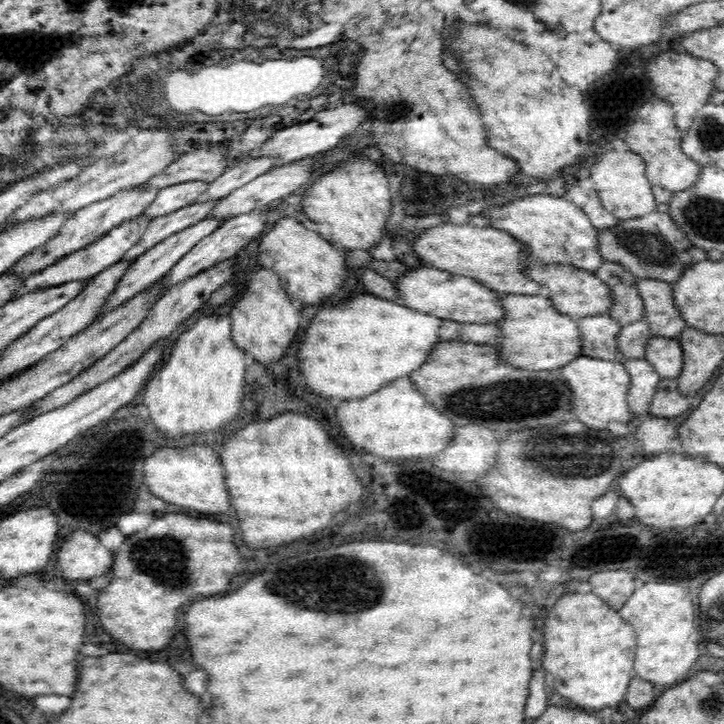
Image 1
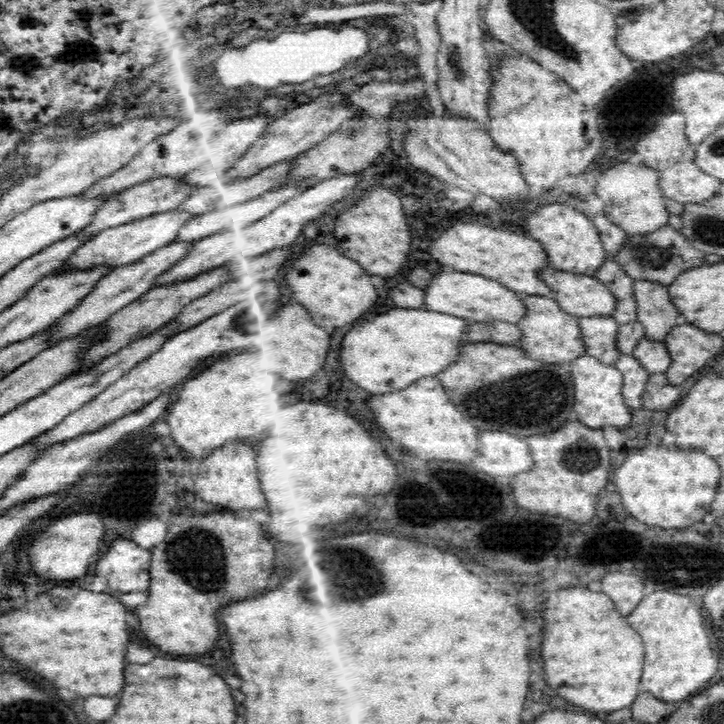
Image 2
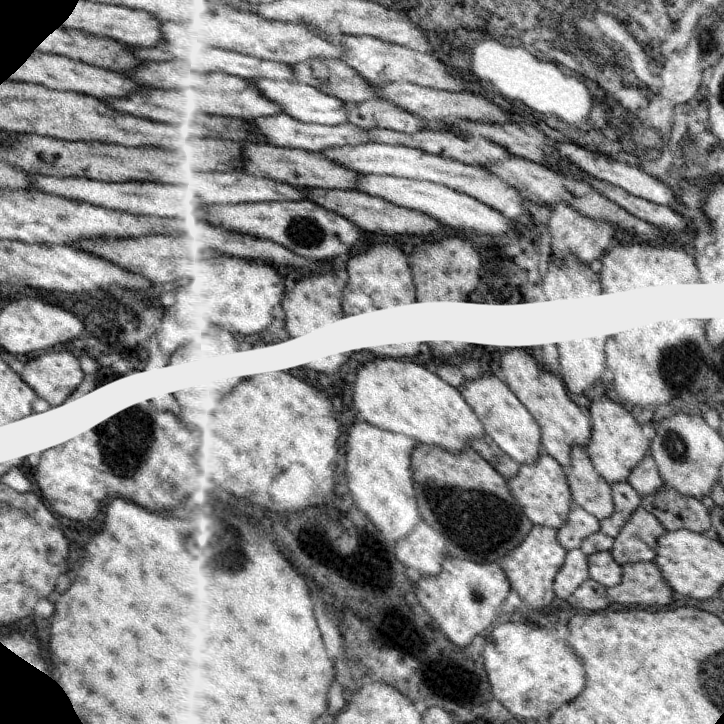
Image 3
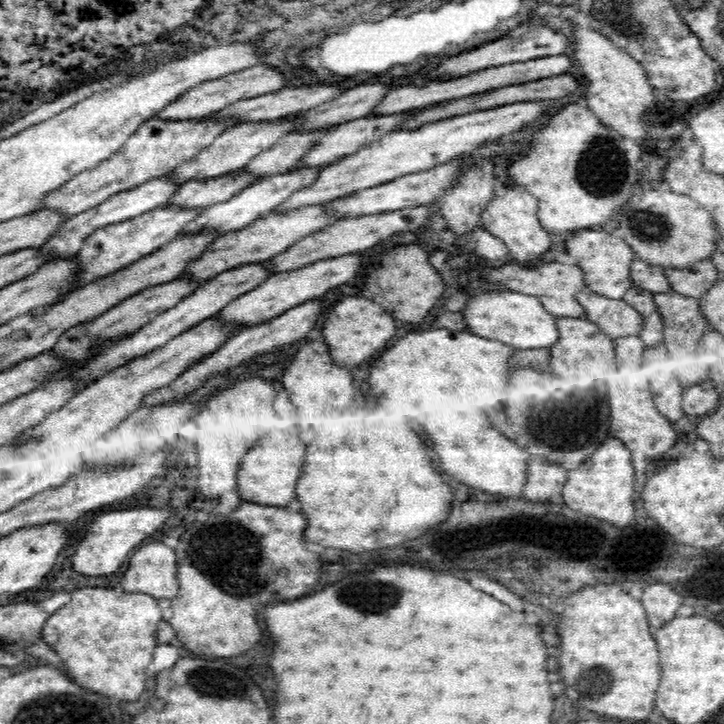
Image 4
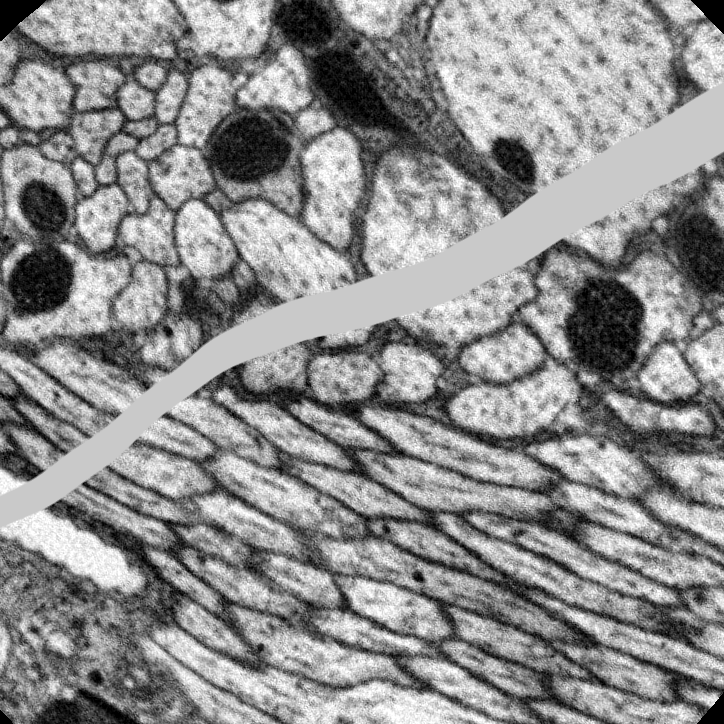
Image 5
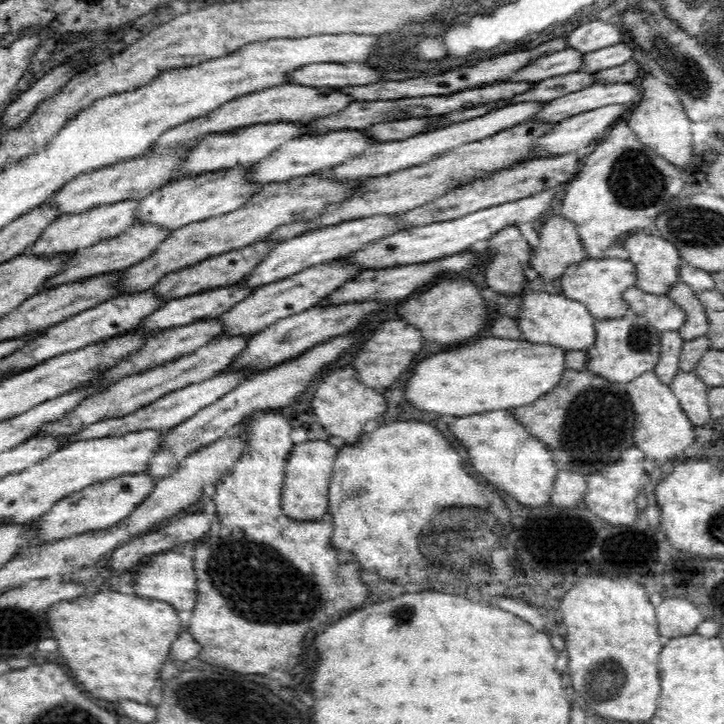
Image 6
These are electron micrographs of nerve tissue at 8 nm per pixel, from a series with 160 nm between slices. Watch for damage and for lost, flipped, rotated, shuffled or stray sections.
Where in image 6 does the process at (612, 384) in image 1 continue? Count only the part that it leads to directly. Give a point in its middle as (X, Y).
(661, 428)

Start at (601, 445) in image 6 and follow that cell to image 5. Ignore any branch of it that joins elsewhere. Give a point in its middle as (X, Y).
(253, 152)

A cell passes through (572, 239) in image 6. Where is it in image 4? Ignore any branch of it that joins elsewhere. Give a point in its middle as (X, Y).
(515, 219)

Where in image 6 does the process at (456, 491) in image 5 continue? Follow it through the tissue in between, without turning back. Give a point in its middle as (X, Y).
(269, 304)

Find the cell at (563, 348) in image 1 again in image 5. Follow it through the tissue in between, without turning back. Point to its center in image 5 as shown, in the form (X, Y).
(179, 175)

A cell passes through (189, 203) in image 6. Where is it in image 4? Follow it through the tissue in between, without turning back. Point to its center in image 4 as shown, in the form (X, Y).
(108, 249)

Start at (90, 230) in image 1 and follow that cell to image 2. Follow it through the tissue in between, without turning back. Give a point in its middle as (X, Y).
(154, 196)

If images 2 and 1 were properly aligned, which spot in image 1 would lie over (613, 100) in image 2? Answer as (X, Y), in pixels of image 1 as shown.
(611, 93)

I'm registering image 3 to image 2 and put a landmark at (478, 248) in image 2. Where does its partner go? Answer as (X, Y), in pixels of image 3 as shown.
(526, 365)

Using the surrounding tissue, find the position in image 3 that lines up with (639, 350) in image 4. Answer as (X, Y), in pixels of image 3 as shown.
(598, 541)

